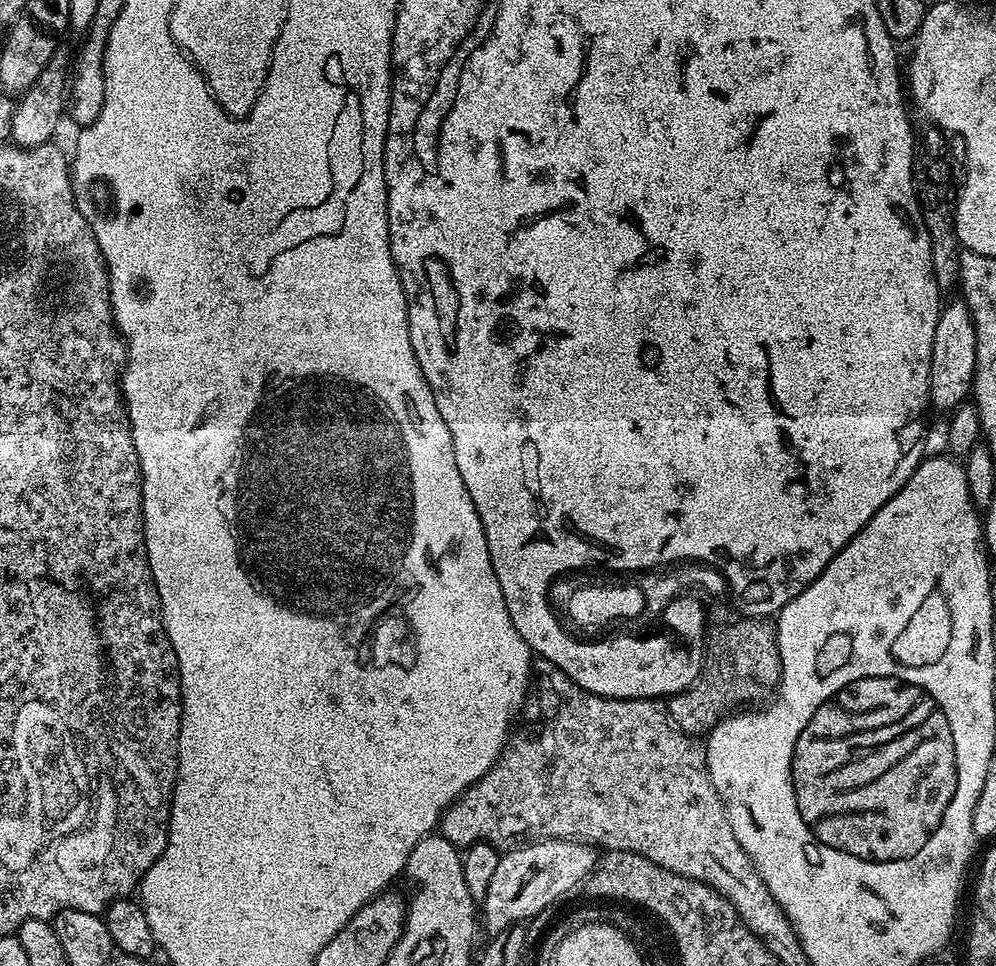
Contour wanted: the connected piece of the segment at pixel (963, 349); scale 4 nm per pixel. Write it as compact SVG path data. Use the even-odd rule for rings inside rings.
M956 298L940 309L938 326L934 326L934 346L930 350L930 374L928 375L928 398L933 409L951 413L952 409L965 403L972 390L976 373L976 331L972 312L962 298Z

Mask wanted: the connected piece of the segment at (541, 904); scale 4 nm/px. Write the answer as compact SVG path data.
M537 839L516 847L508 850L513 852L505 851L501 855L490 878L490 886L486 886L486 898L482 902L482 928L488 931L489 937L497 936L514 922L528 922L531 916L538 915L543 908L562 899L575 884L583 885L592 875L598 859L597 849L582 840Z

